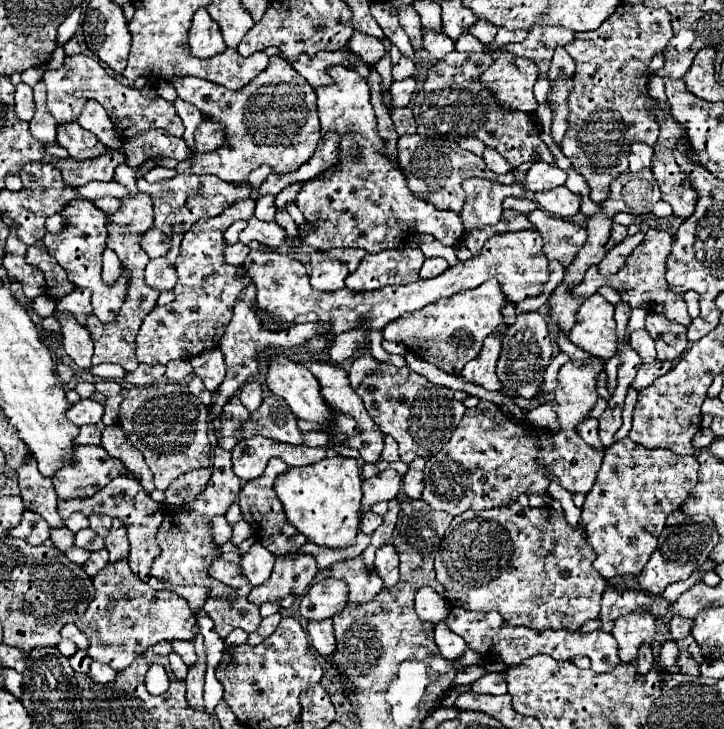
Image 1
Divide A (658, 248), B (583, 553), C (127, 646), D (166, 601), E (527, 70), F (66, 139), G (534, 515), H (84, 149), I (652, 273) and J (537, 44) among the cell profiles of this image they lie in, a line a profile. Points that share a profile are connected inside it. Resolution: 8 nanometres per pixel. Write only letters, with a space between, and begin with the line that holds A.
A I
B G
C D
E
F H
J

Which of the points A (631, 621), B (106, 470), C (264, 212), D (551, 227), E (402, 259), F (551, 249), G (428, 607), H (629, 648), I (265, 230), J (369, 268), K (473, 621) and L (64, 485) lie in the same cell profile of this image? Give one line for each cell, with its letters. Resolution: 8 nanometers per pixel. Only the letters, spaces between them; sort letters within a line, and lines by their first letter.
A H
B L
C
D F
E J
G
I
K

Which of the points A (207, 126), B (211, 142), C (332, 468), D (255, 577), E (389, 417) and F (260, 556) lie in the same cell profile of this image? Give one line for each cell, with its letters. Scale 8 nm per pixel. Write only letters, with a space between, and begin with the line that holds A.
A B
C
D F
E

